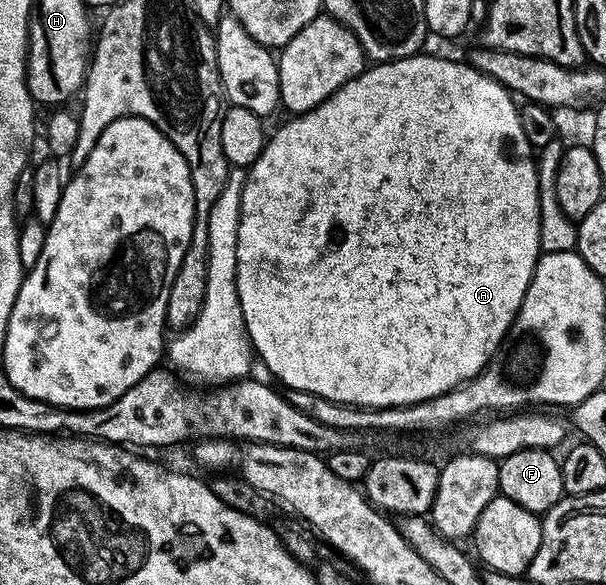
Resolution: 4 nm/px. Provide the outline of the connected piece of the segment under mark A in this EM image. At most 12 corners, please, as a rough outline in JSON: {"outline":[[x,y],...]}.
{"outline":[[379,62],[246,170],[291,390],[462,386],[540,257],[515,95]]}

